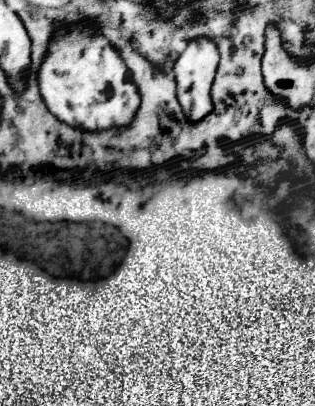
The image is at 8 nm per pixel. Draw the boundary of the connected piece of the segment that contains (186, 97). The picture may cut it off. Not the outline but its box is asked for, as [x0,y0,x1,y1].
[173,38,219,124]

